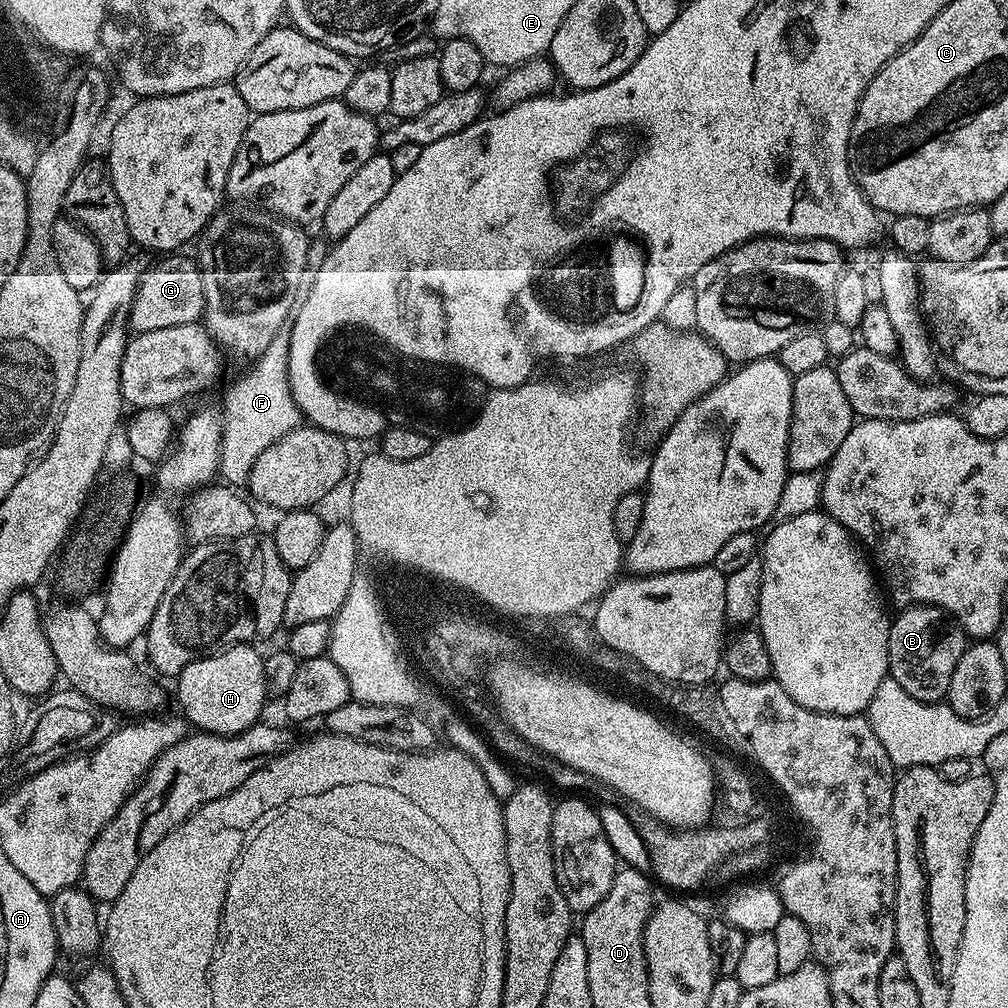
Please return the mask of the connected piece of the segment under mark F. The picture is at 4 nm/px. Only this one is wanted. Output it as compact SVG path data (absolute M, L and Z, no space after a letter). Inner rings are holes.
M298 301L291 308L290 313L283 320L282 326L274 337L270 340L263 354L255 359L255 364L249 374L244 375L236 381L228 390L223 406L220 406L221 431L220 431L220 458L218 472L227 485L241 487L248 481L250 470L253 469L254 462L258 460L258 455L266 450L267 446L272 445L280 437L295 429L302 420L302 413L296 404L296 400L289 390L288 362L290 334L293 324L297 321L298 313L301 310L302 302Z

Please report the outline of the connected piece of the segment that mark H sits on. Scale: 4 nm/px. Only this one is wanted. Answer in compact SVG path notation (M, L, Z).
M251 643L235 644L223 652L212 656L203 656L200 660L190 662L175 677L176 700L184 707L182 716L193 729L210 732L213 736L237 736L242 730L261 719L260 711L264 708L266 693L264 690L264 656L256 653Z

